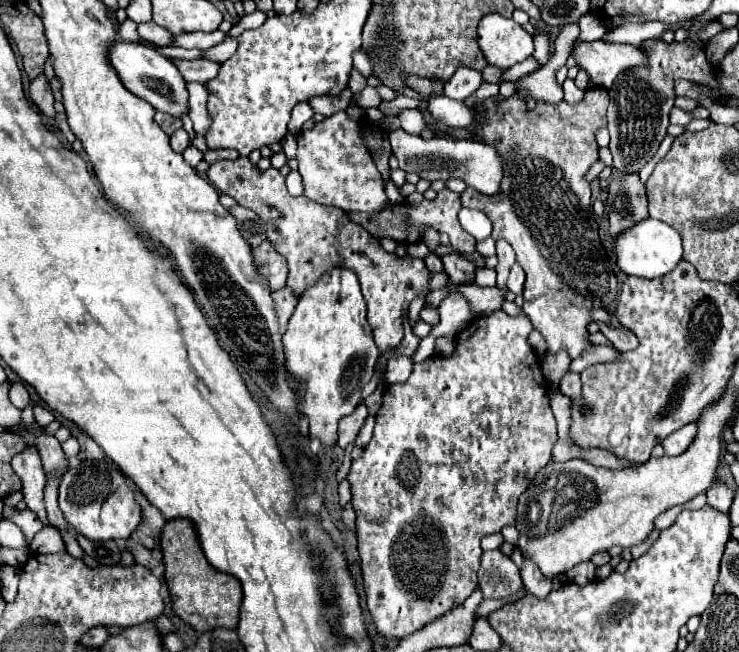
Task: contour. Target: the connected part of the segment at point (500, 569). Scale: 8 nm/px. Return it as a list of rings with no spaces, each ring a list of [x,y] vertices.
[[[500,550],[484,552],[478,570],[478,586],[484,598],[512,598],[522,590],[522,578],[516,564]]]

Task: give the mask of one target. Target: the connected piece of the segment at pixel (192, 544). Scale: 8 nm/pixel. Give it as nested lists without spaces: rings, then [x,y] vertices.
[[[176,518],[162,528],[162,558],[166,566],[166,584],[172,596],[174,612],[198,632],[216,628],[236,628],[240,620],[242,588],[240,580],[216,570],[204,556],[194,522],[188,518]]]

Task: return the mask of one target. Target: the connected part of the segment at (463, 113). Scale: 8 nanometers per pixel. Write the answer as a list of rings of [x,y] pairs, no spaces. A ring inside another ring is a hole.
[[[434,96],[428,100],[428,112],[436,122],[450,128],[466,128],[472,122],[472,110],[464,102],[454,102],[446,96]]]

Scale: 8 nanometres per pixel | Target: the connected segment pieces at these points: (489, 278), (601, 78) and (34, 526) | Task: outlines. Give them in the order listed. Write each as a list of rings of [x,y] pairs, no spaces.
[[[476,268],[476,284],[478,286],[494,286],[496,272],[492,268]]]
[[[578,40],[574,44],[572,56],[576,58],[576,64],[590,74],[594,86],[602,88],[610,88],[610,84],[622,70],[646,64],[646,56],[640,48],[604,40]]]
[[[4,506],[4,518],[14,522],[22,530],[28,541],[32,541],[33,537],[44,527],[42,520],[28,508],[18,510],[16,506]]]

